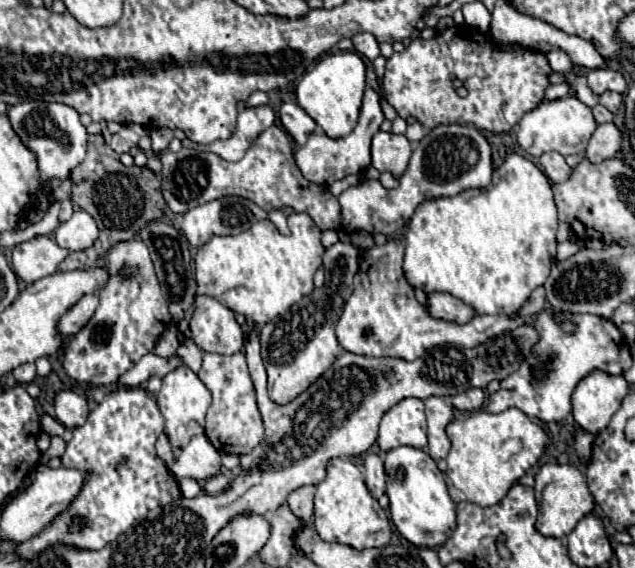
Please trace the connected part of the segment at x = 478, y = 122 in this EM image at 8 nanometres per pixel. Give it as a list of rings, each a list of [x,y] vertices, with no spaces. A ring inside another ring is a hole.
[[[467,25],[463,27],[449,27],[441,33],[437,33],[433,39],[413,39],[411,45],[401,51],[393,53],[391,59],[387,59],[385,65],[385,77],[383,77],[383,95],[389,101],[389,105],[397,111],[399,117],[417,119],[423,127],[433,129],[437,125],[451,125],[451,123],[463,123],[473,125],[483,131],[491,133],[509,133],[521,117],[535,109],[545,99],[545,89],[551,85],[547,79],[553,73],[549,67],[547,55],[541,51],[513,51],[513,49],[497,49],[493,43],[487,41],[487,37]],[[453,79],[463,81],[463,87],[467,89],[465,97],[459,97]]]

